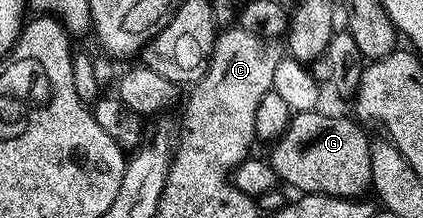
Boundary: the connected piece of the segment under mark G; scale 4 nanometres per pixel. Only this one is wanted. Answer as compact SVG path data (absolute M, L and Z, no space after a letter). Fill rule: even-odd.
M321 109L294 114L285 132L273 139L268 161L279 183L287 182L302 194L327 194L337 198L362 198L371 189L371 139L366 139L363 127L348 118L333 118L321 114Z

